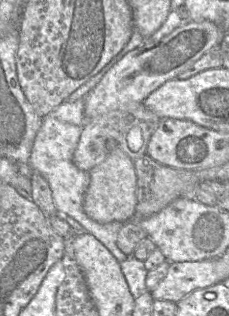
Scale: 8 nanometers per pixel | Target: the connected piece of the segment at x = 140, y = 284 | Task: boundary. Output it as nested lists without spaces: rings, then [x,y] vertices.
[[[84,99],[77,101],[66,100],[43,118],[40,130],[33,143],[29,162],[17,163],[18,170],[31,179],[32,170],[37,171],[47,180],[56,206],[56,215],[65,220],[76,234],[88,232],[95,236],[120,262],[122,273],[126,279],[131,294],[136,299],[146,291],[146,277],[148,270],[144,261],[134,256],[127,256],[117,246],[117,236],[120,228],[126,222],[113,221],[99,223],[91,219],[84,211],[84,195],[89,185],[89,172],[83,171],[73,163],[73,154],[78,145],[82,126],[86,118],[84,114]]]

